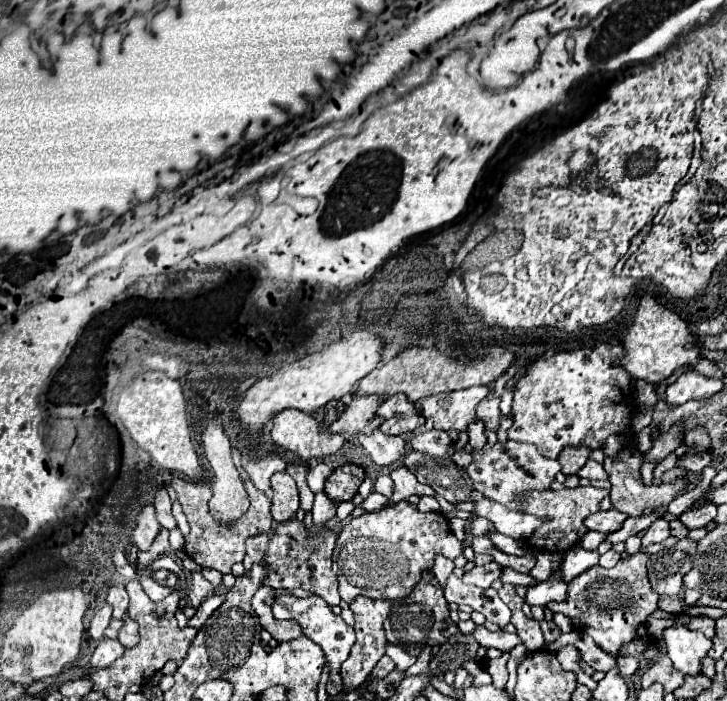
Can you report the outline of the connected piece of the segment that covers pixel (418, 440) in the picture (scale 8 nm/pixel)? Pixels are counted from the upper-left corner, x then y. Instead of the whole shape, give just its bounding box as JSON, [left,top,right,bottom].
[409,431,451,457]

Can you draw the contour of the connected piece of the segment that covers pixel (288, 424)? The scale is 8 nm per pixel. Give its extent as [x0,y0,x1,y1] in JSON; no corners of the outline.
[271,409,343,461]

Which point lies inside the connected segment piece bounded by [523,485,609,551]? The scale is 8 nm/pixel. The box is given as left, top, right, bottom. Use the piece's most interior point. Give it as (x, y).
(567, 509)

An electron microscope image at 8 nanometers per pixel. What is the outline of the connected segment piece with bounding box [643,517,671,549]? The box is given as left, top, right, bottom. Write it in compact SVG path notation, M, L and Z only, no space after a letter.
M663 517L657 519L657 521L647 529L647 533L645 533L645 537L643 537L643 549L647 549L647 547L653 545L653 543L661 543L661 541L665 541L669 535L671 535L669 521L663 519Z

